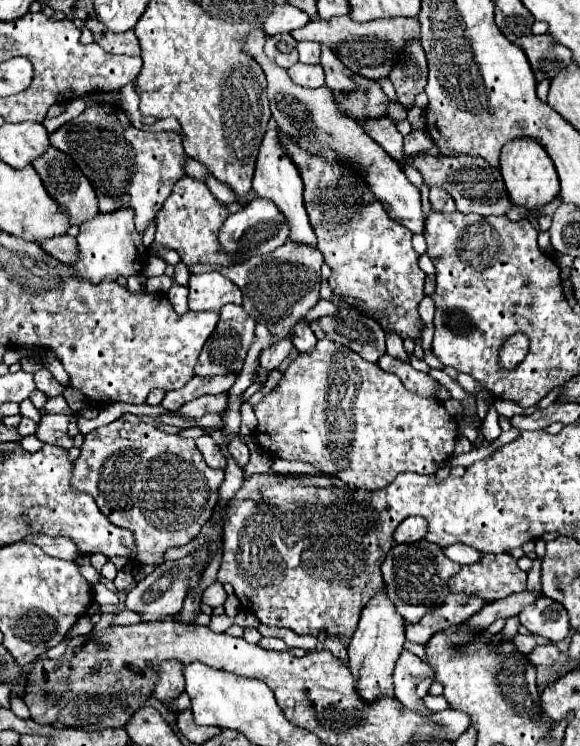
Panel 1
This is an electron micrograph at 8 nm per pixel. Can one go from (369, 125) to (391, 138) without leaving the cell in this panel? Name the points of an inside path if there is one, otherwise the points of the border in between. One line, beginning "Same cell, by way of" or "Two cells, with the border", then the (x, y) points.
Same cell, by way of (380, 133)

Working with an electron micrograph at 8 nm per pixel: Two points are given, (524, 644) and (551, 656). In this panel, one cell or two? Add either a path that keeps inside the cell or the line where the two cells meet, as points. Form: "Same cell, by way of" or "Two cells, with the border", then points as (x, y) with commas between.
Two cells, with the border (527, 655), (535, 647), (539, 647), (539, 645), (548, 645), (549, 643), (551, 643)

